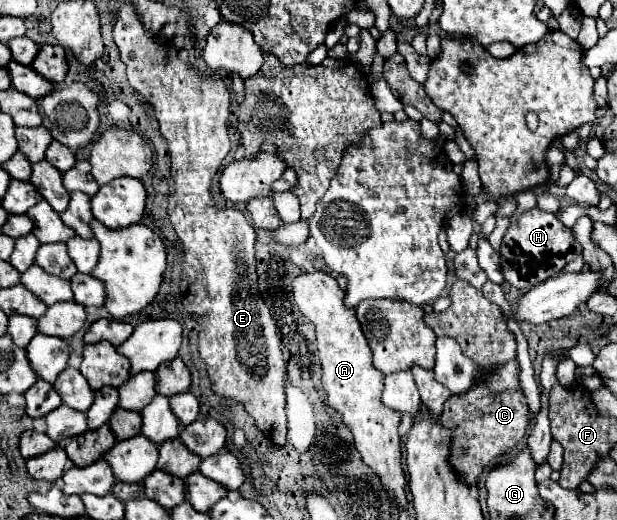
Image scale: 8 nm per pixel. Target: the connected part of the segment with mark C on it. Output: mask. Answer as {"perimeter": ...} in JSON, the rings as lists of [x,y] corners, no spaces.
{"perimeter":[[[475,387],[465,395],[451,397],[445,401],[445,409],[439,417],[439,425],[451,429],[451,447],[449,447],[449,465],[453,473],[461,477],[469,487],[477,485],[481,475],[489,471],[491,463],[515,449],[527,431],[529,411],[523,391],[505,391],[491,395],[485,387]]]}

